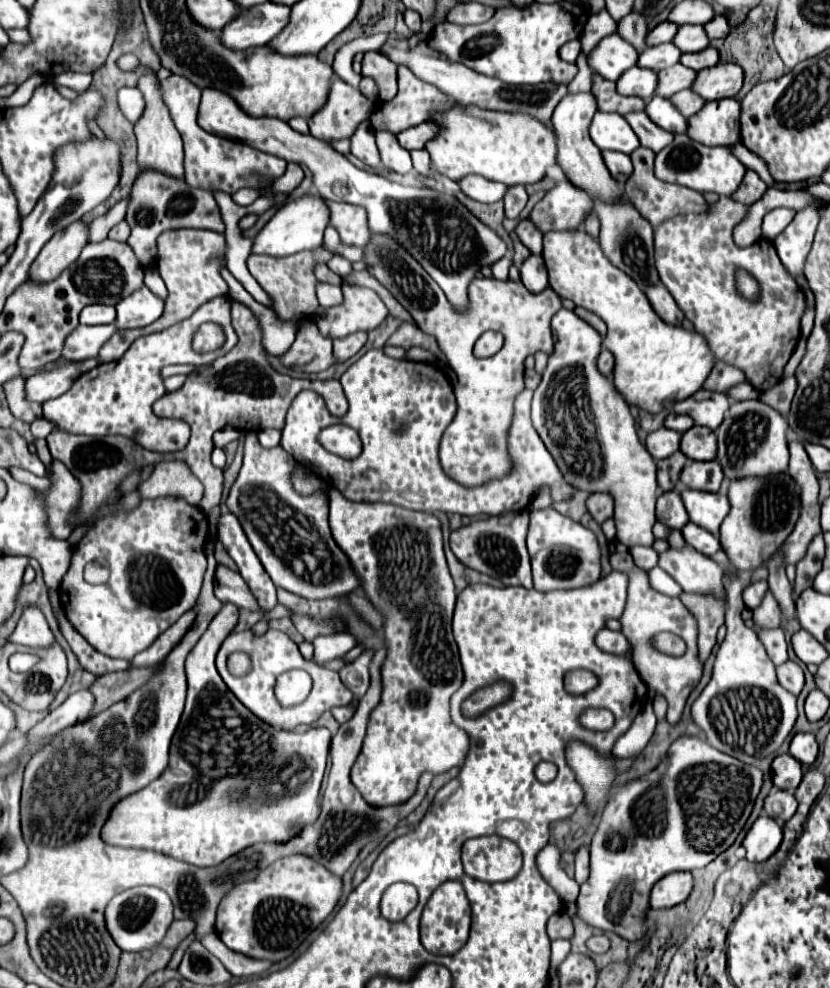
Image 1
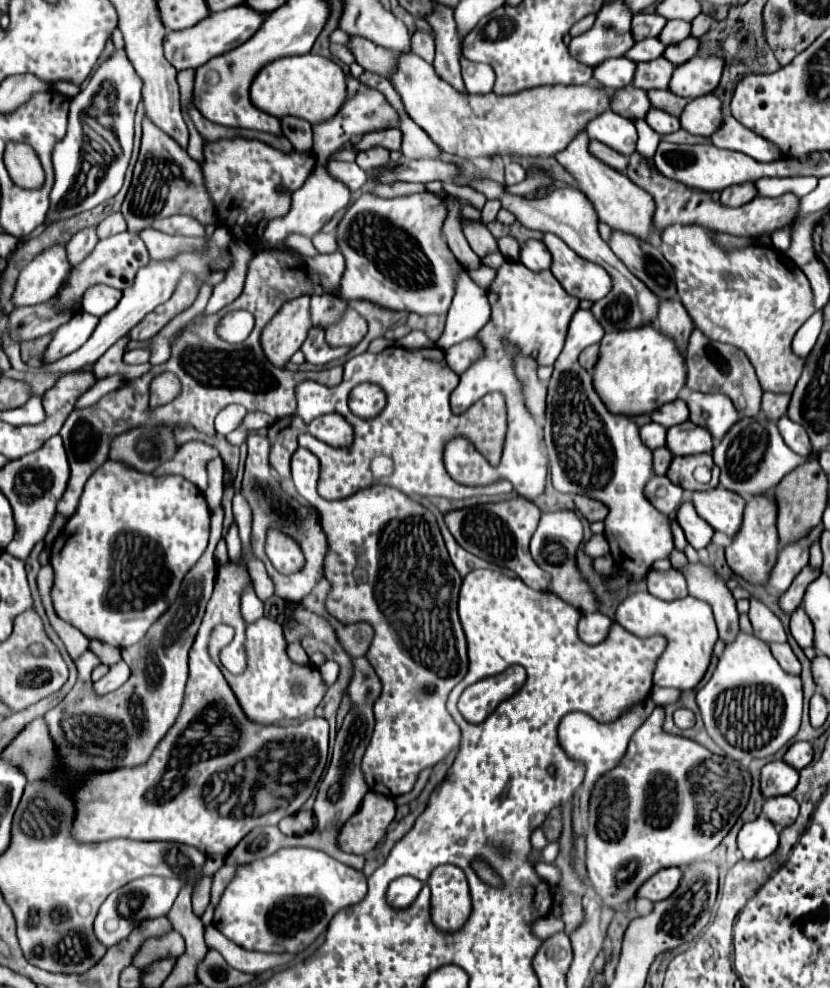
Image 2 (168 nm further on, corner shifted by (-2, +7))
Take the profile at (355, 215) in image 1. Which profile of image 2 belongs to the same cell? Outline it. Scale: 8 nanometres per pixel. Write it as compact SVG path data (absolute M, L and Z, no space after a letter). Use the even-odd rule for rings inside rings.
M393 183L393 185L377 185L373 193L381 195L381 197L401 197L401 195L409 195L409 193L423 193L425 185L421 183Z

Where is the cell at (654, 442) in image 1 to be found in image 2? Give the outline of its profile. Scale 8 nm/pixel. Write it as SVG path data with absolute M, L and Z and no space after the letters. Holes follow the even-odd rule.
M647 423L639 429L639 435L641 435L641 441L649 447L649 449L657 449L657 447L663 447L665 445L665 435L667 435L667 429L661 427L661 425L655 425L655 423Z

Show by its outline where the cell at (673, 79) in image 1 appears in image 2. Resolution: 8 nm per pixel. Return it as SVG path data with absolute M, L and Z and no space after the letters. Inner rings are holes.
M663 57L653 59L653 61L645 61L645 63L637 63L637 73L633 77L633 85L643 91L667 89L673 69L675 69L675 65Z

